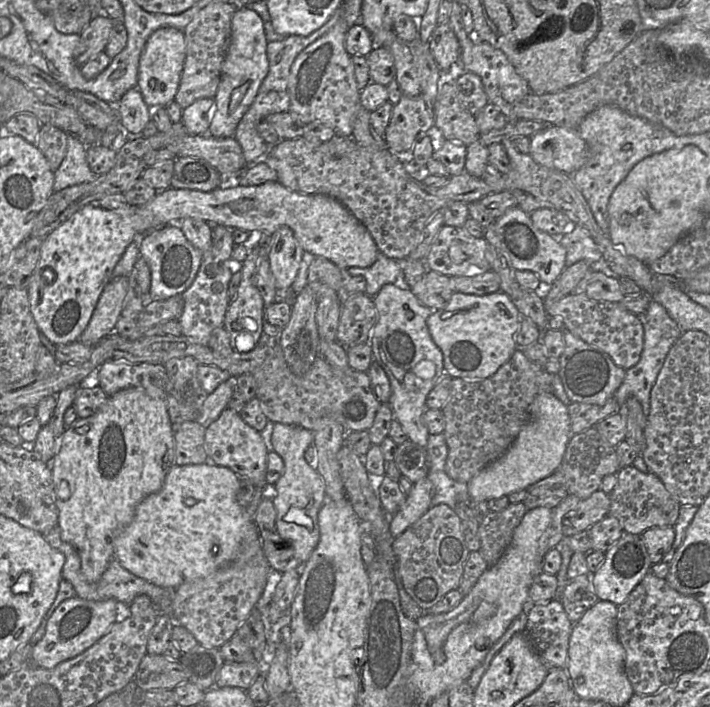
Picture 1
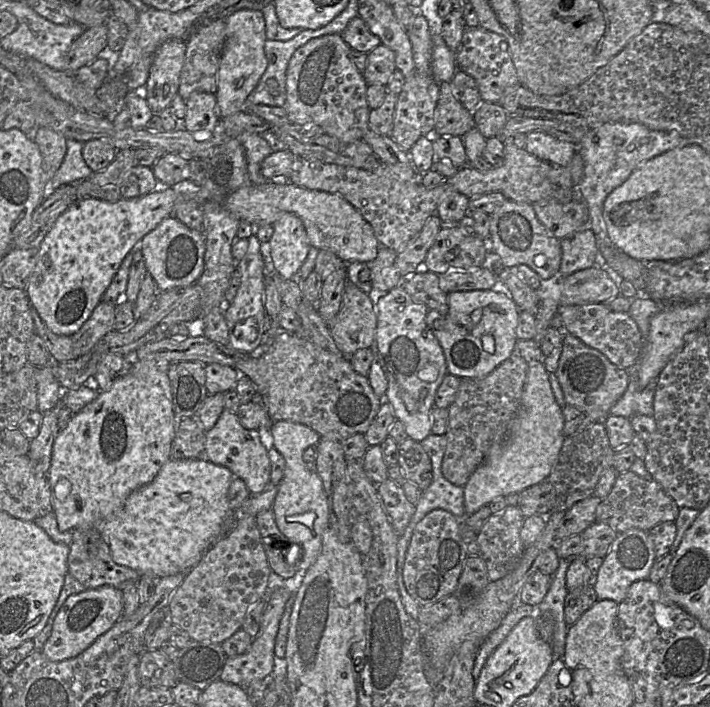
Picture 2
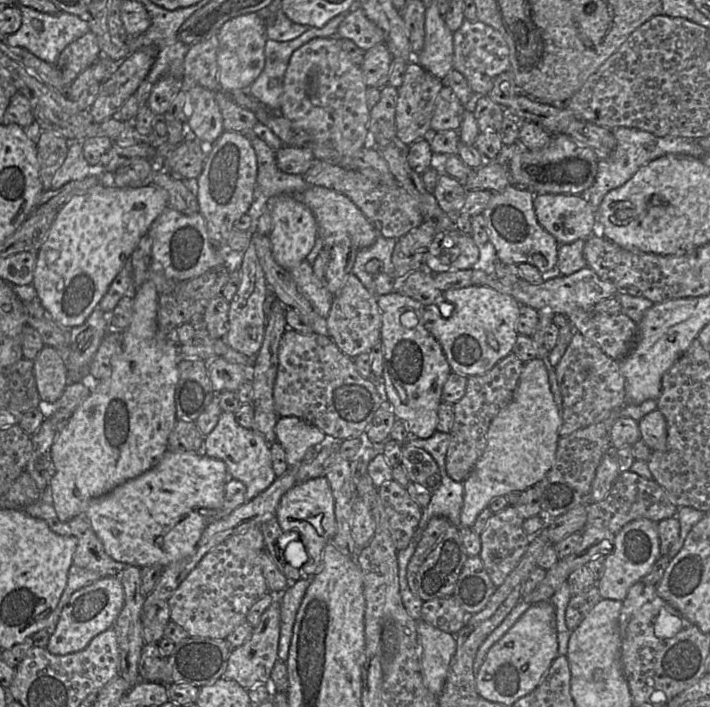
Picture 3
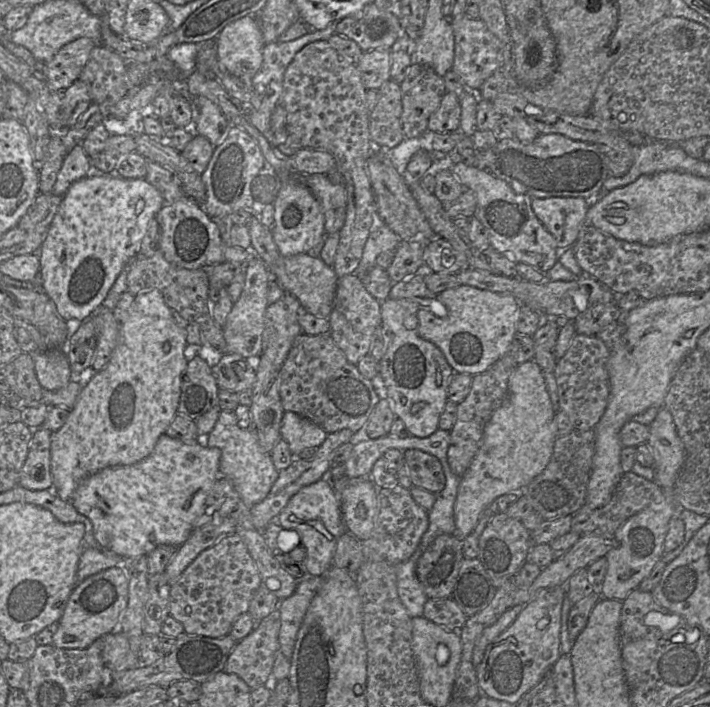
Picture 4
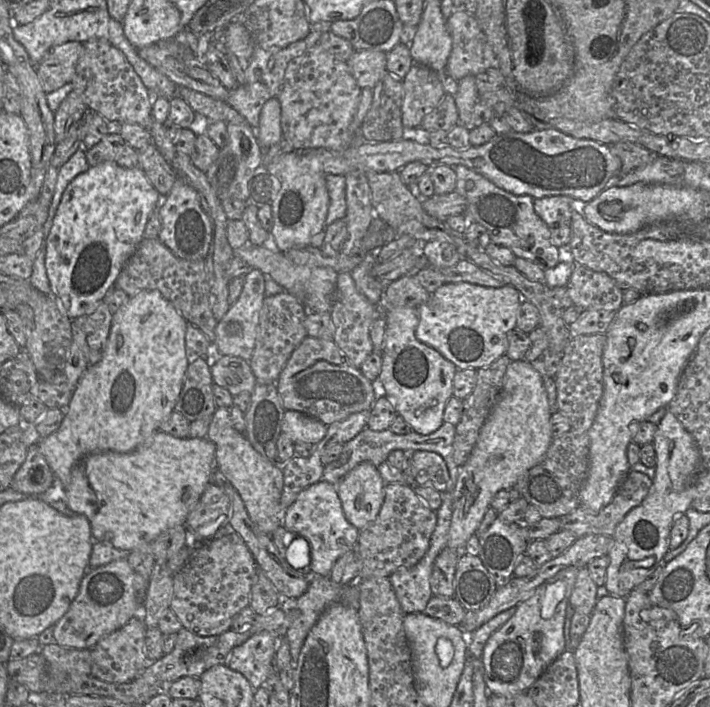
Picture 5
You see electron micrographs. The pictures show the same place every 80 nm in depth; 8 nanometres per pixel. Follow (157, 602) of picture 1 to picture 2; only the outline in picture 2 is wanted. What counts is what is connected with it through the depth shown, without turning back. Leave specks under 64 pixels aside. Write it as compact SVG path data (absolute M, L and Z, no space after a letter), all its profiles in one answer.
M49 512L45 516L37 518L34 522L54 542L63 543L69 547L68 573L87 587L87 589L110 585L122 591L125 584L130 582L137 583L141 578L141 574L137 571L118 565L113 561L108 544L96 530L71 529L61 532L54 512Z

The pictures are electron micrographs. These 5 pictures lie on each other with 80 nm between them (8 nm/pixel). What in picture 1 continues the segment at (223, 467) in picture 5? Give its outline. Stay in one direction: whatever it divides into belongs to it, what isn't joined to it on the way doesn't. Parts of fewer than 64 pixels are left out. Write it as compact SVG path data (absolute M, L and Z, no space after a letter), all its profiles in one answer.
M226 408L220 416L206 427L205 446L208 459L206 463L228 467L240 478L247 478L256 487L265 487L267 455L262 435L246 424L238 413Z

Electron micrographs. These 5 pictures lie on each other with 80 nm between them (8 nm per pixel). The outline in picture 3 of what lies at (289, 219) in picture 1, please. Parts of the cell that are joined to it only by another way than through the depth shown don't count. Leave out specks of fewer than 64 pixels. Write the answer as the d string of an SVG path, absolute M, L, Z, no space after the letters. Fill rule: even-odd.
M98 184L84 194L73 196L58 210L38 250L32 282L40 303L56 323L70 329L85 323L126 261L131 258L142 237L167 207L168 193L154 184L140 188L118 188ZM311 186L303 192L293 193L292 196L312 211L317 221L318 237L325 241L325 245L332 248L337 234L346 234L358 249L370 247L376 241L377 231L374 226L345 195L322 186Z

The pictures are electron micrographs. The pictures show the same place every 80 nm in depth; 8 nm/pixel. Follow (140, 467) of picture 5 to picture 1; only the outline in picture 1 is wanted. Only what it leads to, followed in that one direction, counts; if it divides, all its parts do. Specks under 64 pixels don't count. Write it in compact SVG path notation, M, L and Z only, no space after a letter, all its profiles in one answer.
M214 463L174 464L161 490L139 503L131 523L116 537L115 558L133 575L165 589L175 590L185 582L211 575L230 564L246 544L260 540L254 518L237 501L239 487L239 477L228 467L216 466Z

